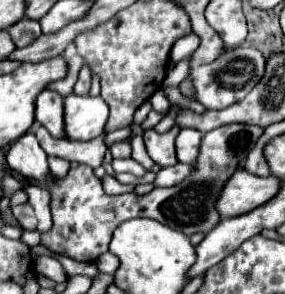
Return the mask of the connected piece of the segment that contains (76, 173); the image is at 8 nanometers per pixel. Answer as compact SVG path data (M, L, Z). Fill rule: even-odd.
M223 125L203 135L199 157L189 173L179 185L169 189L153 189L151 193L137 197L135 193L125 193L117 197L105 195L101 181L93 175L93 169L87 165L79 165L69 169L67 177L55 179L51 191L51 213L53 227L51 231L41 235L43 247L47 247L55 255L67 255L75 261L95 261L109 249L109 241L117 225L133 217L151 217L161 221L163 225L185 233L187 237L193 233L209 233L219 221L219 211L215 209L215 201L223 185L229 177L243 167L243 161L259 135L263 133L257 125Z

